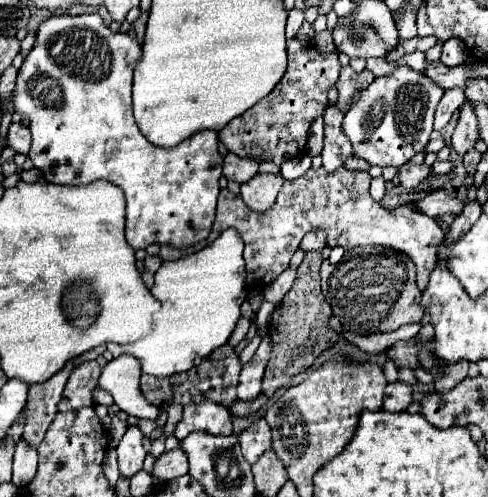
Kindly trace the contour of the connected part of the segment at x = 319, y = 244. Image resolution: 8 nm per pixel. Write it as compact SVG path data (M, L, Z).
M314 230L314 232L308 232L300 244L300 248L304 252L310 252L310 250L322 250L326 246L326 232L324 230Z

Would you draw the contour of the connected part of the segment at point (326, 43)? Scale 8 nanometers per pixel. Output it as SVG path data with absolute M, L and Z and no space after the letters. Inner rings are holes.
M324 30L324 32L320 32L320 34L316 34L314 36L314 44L316 44L316 48L320 50L320 52L332 52L336 46L332 44L332 32L330 30Z

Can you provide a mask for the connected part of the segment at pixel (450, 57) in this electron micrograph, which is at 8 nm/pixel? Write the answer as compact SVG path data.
M458 38L446 40L440 60L442 60L446 66L450 66L450 68L464 64L464 60L466 60L466 48L464 48L464 44L462 44Z

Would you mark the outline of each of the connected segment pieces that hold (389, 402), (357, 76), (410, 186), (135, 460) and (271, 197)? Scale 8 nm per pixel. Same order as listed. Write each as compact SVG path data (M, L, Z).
M394 382L386 386L386 394L384 394L384 410L388 412L404 412L410 404L412 404L412 386L402 384L402 382Z
M350 66L342 68L340 70L340 78L336 82L336 88L338 88L338 102L336 102L336 106L342 112L346 112L350 108L350 102L352 102L354 94L364 90L372 80L374 80L374 76L370 74L370 70L354 72Z
M404 164L404 166L398 168L398 182L400 182L406 190L414 190L428 174L430 174L430 168L428 168L426 164L422 164L422 166Z
M138 426L128 428L128 432L120 440L116 452L118 452L118 464L120 464L122 478L130 480L134 474L138 474L142 470L142 464L144 464L144 458L148 452L144 450L142 432Z
M258 174L242 184L240 196L248 208L254 208L256 212L264 212L268 206L272 206L284 182L286 180L276 174Z

